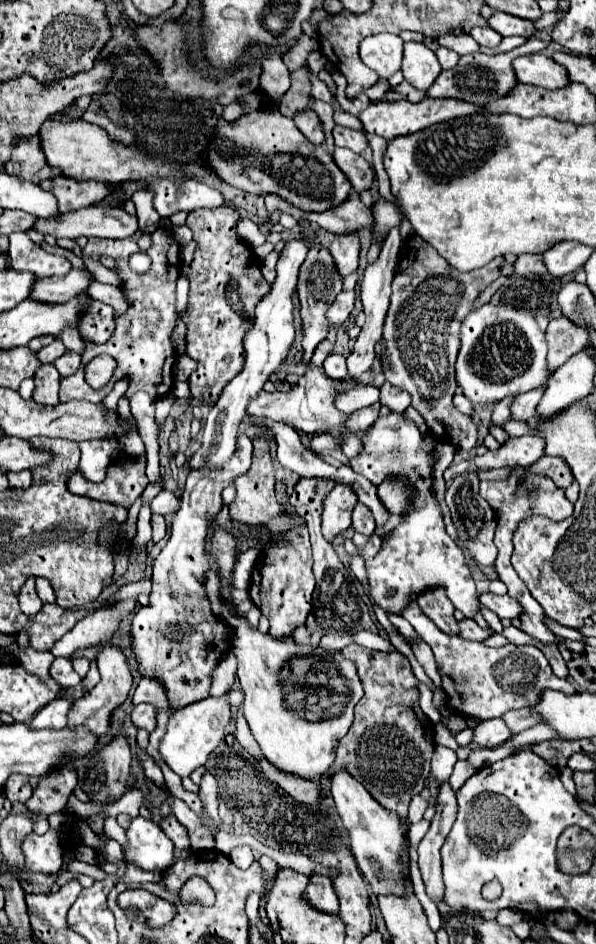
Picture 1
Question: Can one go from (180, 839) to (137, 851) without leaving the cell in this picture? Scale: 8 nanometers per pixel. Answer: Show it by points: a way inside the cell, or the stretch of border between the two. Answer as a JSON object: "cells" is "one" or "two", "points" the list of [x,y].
{"cells":"two","points":[[156,820],[156,823],[161,828],[161,831],[164,832],[166,836],[168,836],[168,838],[174,843],[174,846],[177,849]]}

